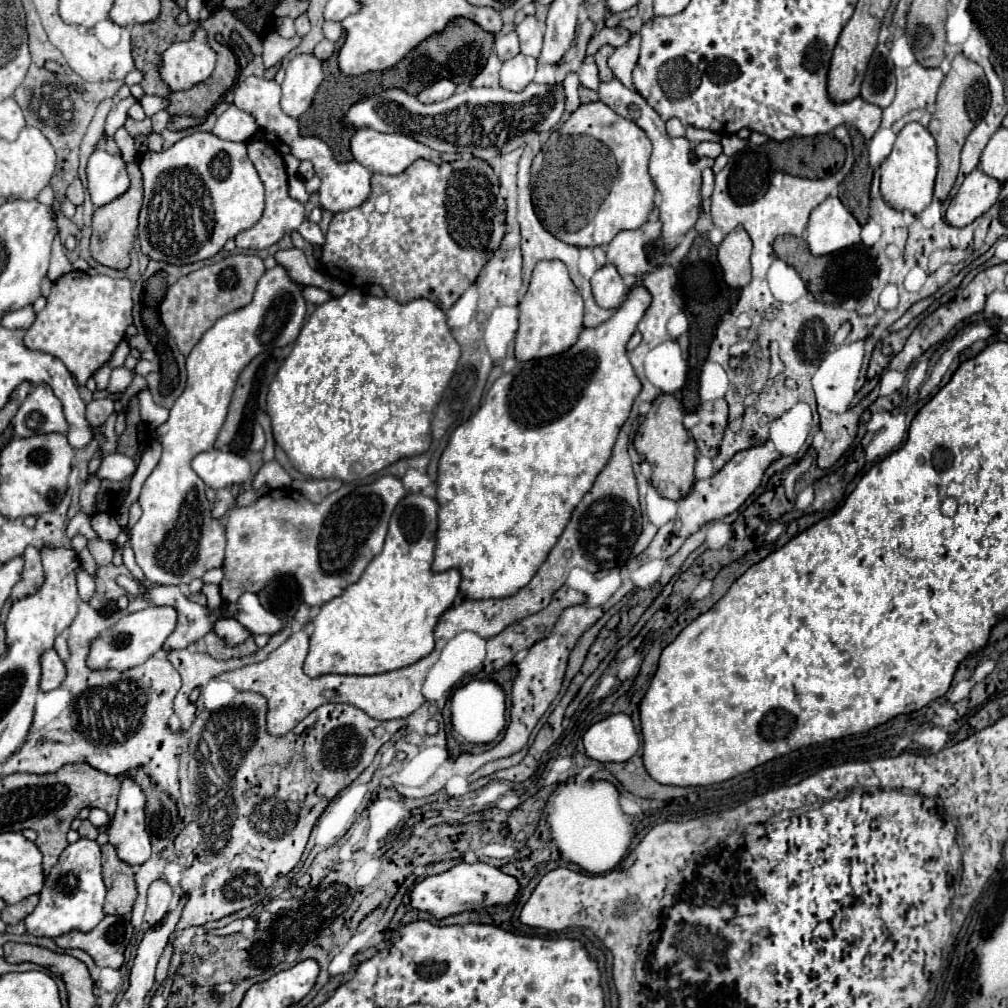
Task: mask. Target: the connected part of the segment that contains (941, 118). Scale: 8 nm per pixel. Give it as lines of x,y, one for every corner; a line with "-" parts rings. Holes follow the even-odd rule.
957,55
951,61
951,71
945,75
939,93
937,93
937,105
935,113
929,123
929,133
937,141
937,151
939,151
939,171
937,171
937,181
935,181
935,197
939,201
945,201
959,171
959,153
963,149
963,143
971,129
979,123
979,119
987,113
991,101
991,93
987,87
987,79
983,73
983,67
977,65
975,61
969,61
965,55
-
967,91
969,91
969,109
967,109

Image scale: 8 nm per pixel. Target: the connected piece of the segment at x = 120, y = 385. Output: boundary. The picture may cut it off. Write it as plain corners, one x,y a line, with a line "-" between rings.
117,367
117,369
113,369
111,379
109,379
109,385
107,385
107,391
113,393
113,395
115,395
115,393
123,393
123,391
129,387
131,377
133,377
133,373
131,373
127,367

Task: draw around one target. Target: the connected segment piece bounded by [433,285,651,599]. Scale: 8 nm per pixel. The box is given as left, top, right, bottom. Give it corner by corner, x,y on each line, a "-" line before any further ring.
633,285
629,287
623,303
615,309
615,313
599,323
597,327
585,327
577,339
575,345
571,345
565,353
555,355
555,357
543,357
543,359
533,359
527,363
519,363
513,371
503,373
493,387
489,389
483,405
479,407
479,411
465,421
463,425
459,425
451,437
449,443
439,459
439,477
437,477
437,501
439,501
439,529
437,529
437,545
435,545
435,563
433,563
433,571
447,571
447,569
459,569
461,573
461,591
465,593
465,597
471,599
501,599
501,597
509,597
513,593
517,593
521,587
525,587
531,577
537,573
537,569
541,567
541,563
547,559
549,551
553,549
553,545
557,543
559,535
563,533
565,525
571,519
573,509
579,505
579,501
583,499
583,495
593,487
597,475
603,471
603,467
607,465
607,461
611,459
611,451
619,433
619,427
625,423
625,419
629,417
631,405
635,401
635,397
641,391
641,381
635,375
629,357
627,357
627,343
631,339
631,335
637,329
637,323
641,321
641,317
645,315
647,307
651,305
651,293
647,291
647,287
643,285

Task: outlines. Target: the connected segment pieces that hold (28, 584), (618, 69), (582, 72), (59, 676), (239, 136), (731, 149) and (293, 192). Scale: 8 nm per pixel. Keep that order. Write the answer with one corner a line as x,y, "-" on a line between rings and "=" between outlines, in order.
27,547
25,555
23,555
23,561
25,561
25,569
23,569
21,581
13,587
13,593
11,593
11,599
15,599
15,601
37,593
39,587
43,585
43,567
41,567
39,549
=
633,33
631,39
625,45
617,47
615,53
609,57
609,67
613,69
615,77
625,87
629,87
629,89
633,87
633,83
631,83
631,71
635,69
637,59
639,59
639,41
641,41
641,37
637,33
=
587,57
577,73
579,73
579,79
581,79
581,83
585,87
589,87
589,89
597,89
599,87
599,75
597,75
597,65
595,65
593,57
=
55,649
41,653
39,663
41,663
41,683
39,683
41,691
57,689
61,685
61,681
65,679
65,665
59,659
59,655
55,653
=
229,105
229,109
217,119
213,133
227,141
249,141
257,133
257,123
249,113
=
736,134
735,135
725,135
721,139
723,153
727,155
728,157
745,149
748,143
749,143
749,139
739,139
739,137
737,137
=
291,175
289,177
289,195
293,199
297,199
299,203
307,203
309,193
305,191
305,181
301,177
297,177
297,175

